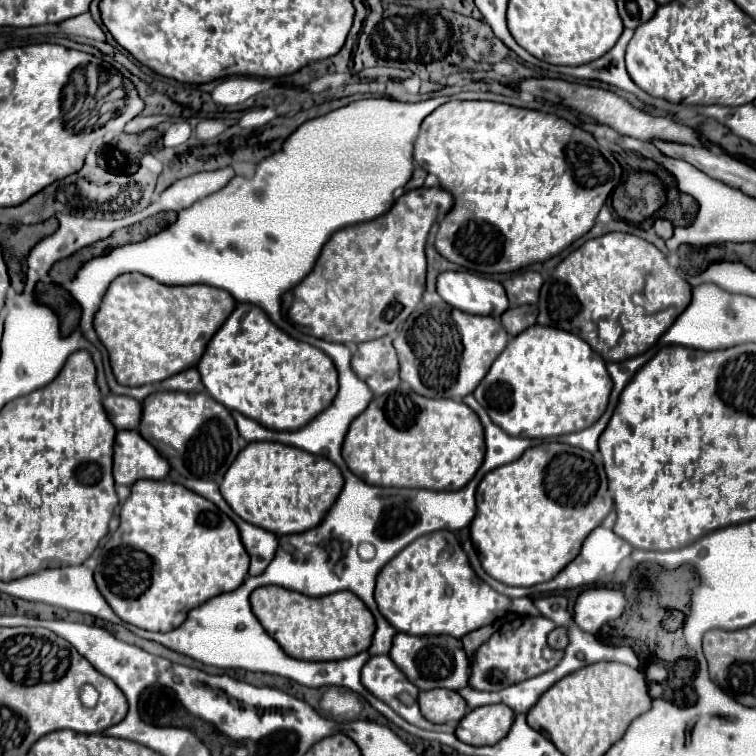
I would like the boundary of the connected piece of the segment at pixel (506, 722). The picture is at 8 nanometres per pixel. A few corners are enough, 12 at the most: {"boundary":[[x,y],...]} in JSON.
{"boundary":[[505,704],[473,708],[457,726],[465,744],[507,736],[515,712]]}

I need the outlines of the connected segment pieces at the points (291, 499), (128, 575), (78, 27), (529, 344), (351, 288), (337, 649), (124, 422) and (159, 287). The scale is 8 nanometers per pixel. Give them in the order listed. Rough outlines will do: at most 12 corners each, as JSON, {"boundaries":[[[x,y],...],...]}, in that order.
{"boundaries":[[[247,444],[221,482],[235,514],[275,536],[337,500],[331,460]],[[137,480],[97,552],[113,612],[151,632],[237,590],[239,530]],[[81,14],[57,24],[61,32],[105,40],[105,32],[91,18]],[[535,324],[473,396],[507,434],[553,438],[609,404],[605,360]],[[443,188],[337,230],[283,314],[327,342],[391,334],[425,292]],[[253,590],[251,608],[299,660],[371,646],[375,618],[351,592]],[[109,394],[105,410],[117,430],[135,430],[143,406]],[[121,274],[95,314],[117,382],[195,366],[235,306]]]}

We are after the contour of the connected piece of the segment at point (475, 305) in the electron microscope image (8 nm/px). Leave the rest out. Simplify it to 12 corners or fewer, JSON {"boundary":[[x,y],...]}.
{"boundary":[[443,272],[439,296],[457,310],[501,318],[503,284],[473,272]]}

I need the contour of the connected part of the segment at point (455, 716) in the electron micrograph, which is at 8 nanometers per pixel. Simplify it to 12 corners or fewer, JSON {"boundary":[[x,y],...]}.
{"boundary":[[453,690],[419,692],[421,714],[435,724],[459,722],[467,702]]}

